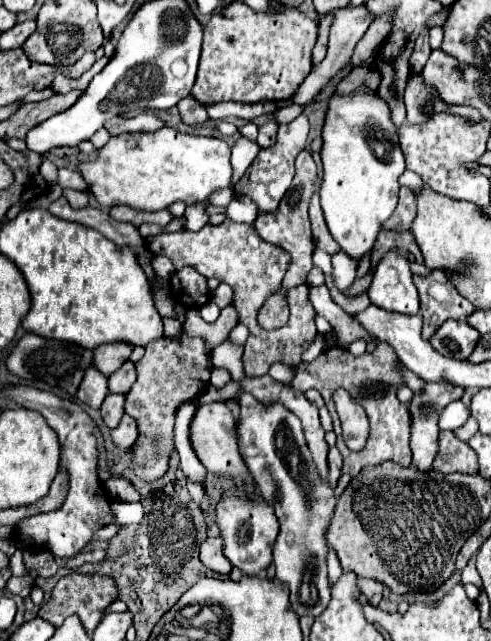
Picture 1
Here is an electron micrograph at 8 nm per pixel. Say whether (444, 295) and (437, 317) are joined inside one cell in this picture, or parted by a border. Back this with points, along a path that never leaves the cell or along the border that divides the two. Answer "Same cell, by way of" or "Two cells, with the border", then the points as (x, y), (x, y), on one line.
Same cell, by way of (442, 307)

